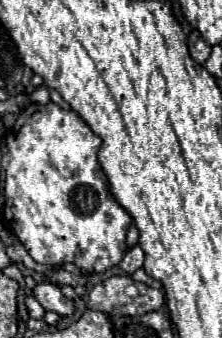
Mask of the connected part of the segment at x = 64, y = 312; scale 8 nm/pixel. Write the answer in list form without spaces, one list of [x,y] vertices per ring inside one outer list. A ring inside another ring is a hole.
[[[41,282],[35,286],[35,298],[41,302],[41,306],[45,310],[51,310],[59,316],[71,316],[75,312],[75,304],[73,300],[65,298],[63,292],[59,290],[59,286],[51,284],[51,282]]]

